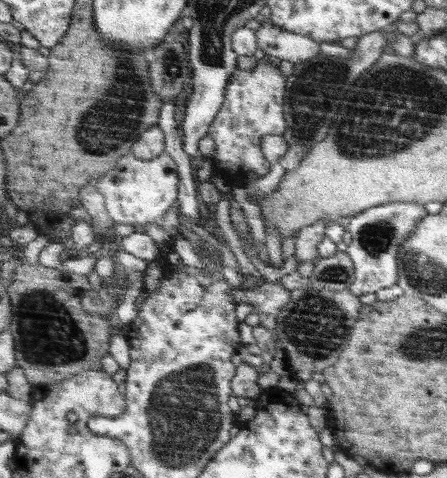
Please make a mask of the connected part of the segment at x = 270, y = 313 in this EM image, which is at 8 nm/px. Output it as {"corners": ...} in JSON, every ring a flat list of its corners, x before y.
{"corners":[[280,281,263,282,256,288,240,290,233,288,231,291,236,302,247,302,257,309,260,323,267,329,273,330,275,318,283,305,287,304,290,298,290,290,285,289]]}

